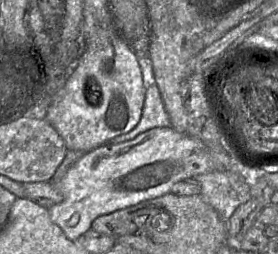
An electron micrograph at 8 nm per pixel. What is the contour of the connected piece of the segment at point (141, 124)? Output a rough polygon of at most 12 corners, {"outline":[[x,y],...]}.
{"outline":[[156,84],[146,89],[141,118],[118,144],[155,127],[171,126]]}

